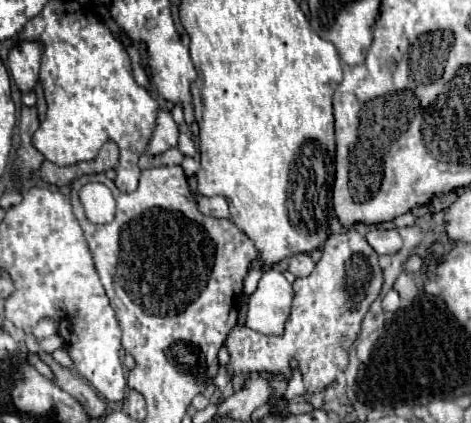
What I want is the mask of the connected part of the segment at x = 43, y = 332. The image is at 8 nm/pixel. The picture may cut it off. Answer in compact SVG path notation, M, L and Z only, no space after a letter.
M41 321L41 323L33 329L33 335L35 335L37 339L51 337L53 333L57 333L57 327L53 327L53 321Z

